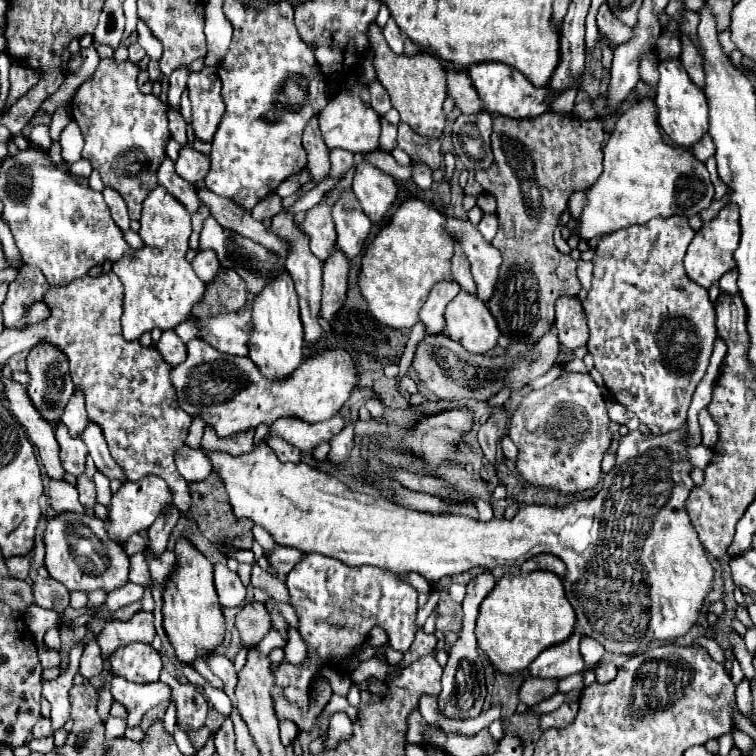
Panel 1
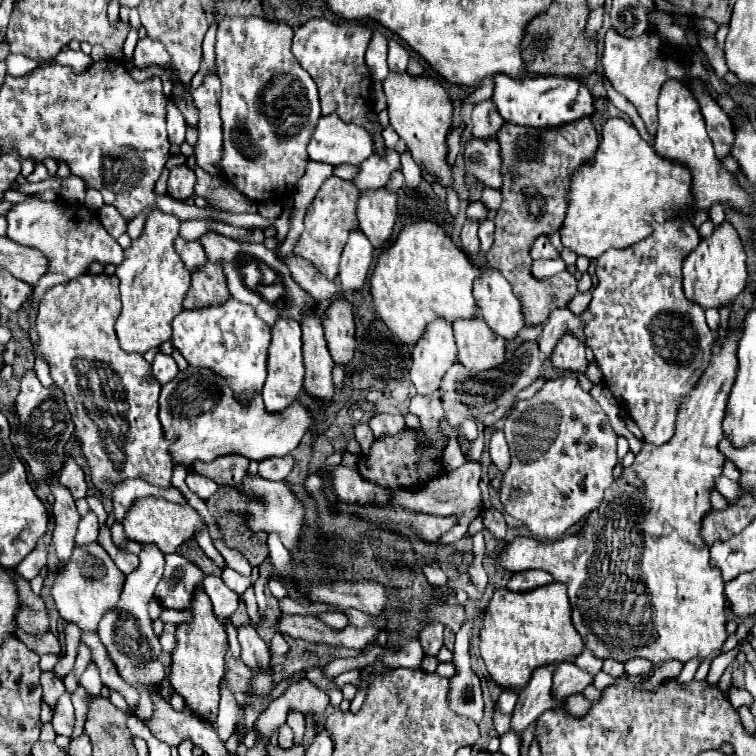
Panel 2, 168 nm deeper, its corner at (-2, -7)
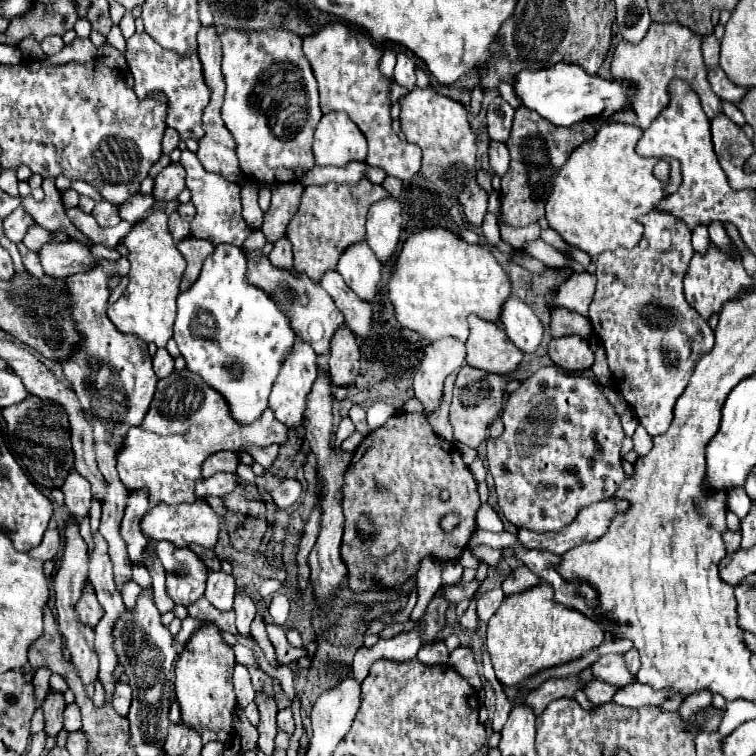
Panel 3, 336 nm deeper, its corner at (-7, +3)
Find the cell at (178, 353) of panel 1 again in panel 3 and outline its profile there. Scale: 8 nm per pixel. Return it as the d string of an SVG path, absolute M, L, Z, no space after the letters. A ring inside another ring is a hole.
M157 349L153 357L153 371L159 379L169 377L169 373L173 371L173 357L167 353L167 349Z

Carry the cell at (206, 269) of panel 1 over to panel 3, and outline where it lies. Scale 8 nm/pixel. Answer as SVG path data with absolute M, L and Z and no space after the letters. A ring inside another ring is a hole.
M173 211L173 213L169 215L169 231L171 231L171 235L175 237L175 241L181 241L181 239L189 237L189 223L183 221L177 211Z

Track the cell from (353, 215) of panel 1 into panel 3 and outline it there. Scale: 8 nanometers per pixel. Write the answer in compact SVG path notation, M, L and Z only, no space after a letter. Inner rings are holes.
M365 241L351 245L345 253L341 253L337 273L357 297L367 303L375 299L377 283L381 279L381 263L373 257L373 251Z

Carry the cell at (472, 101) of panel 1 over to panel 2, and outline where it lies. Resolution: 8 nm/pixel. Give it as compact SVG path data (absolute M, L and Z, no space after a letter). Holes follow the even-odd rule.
M490 101L476 103L472 109L472 133L476 137L496 137L496 131L504 125L504 119L500 119L500 113L496 107L492 107Z

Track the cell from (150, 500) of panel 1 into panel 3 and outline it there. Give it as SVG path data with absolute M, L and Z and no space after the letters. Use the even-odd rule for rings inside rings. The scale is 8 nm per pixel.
M203 501L195 503L179 503L179 505L155 505L143 519L141 531L149 535L155 541L169 541L175 547L189 547L189 545L201 545L205 549L213 549L219 541L221 531L221 519L219 515Z

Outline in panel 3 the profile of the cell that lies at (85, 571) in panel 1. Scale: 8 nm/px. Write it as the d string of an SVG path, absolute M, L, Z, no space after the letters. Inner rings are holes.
M85 585L85 589L83 589L81 603L77 603L77 615L79 615L81 623L89 625L89 627L95 627L97 621L101 619L101 605L99 605L91 585Z

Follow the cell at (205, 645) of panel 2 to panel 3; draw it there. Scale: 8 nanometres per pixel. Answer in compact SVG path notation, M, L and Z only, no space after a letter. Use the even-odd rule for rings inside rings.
M203 625L199 631L195 631L177 661L175 699L181 709L181 721L201 735L203 745L207 741L225 743L235 735L233 713L237 701L231 683L233 667L235 667L235 655L223 641L221 631L215 625Z

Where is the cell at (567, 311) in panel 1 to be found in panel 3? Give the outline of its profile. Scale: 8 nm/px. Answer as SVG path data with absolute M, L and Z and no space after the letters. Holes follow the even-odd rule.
M577 335L551 339L549 357L565 371L585 371L593 365L593 351L589 349L589 343Z

